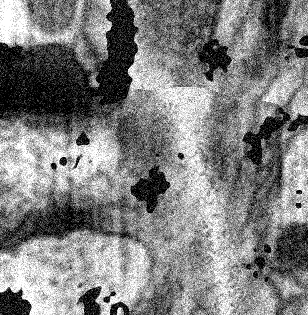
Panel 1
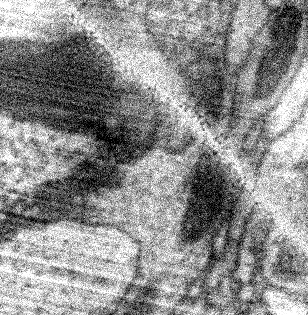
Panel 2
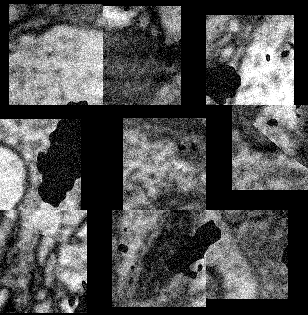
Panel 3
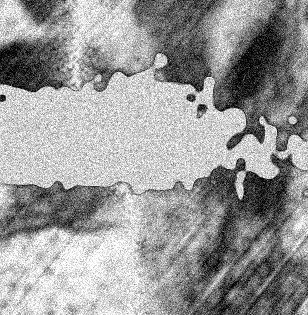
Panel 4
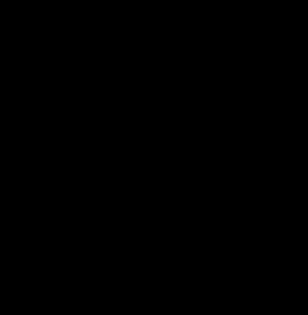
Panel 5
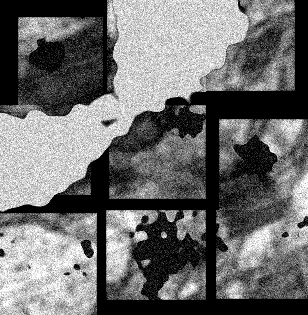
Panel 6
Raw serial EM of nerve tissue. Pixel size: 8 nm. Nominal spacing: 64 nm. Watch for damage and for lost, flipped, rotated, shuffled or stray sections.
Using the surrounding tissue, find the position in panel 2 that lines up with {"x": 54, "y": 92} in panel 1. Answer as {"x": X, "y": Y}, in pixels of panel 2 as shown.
{"x": 41, "y": 82}

